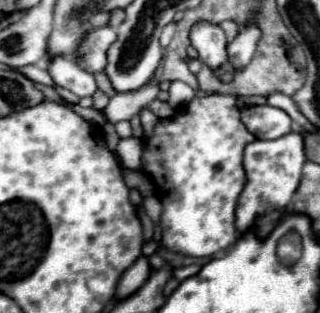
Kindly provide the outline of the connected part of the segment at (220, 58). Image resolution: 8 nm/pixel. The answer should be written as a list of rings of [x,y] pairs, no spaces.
[[[196,23],[190,33],[192,47],[196,47],[200,61],[208,67],[218,69],[226,67],[228,53],[226,53],[226,35],[218,25],[212,23]]]

